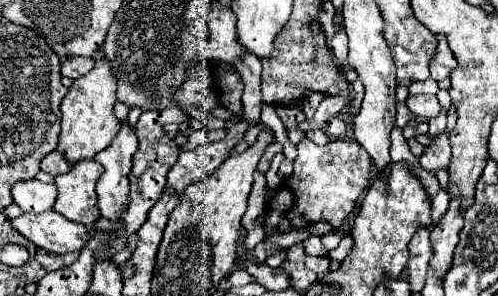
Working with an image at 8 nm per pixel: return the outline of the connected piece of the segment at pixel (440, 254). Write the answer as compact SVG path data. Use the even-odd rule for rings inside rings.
M451 200L447 214L443 216L443 220L439 222L439 226L435 226L431 230L431 246L433 246L433 258L429 262L429 266L435 272L437 280L443 280L443 276L447 274L447 270L451 268L451 260L453 260L453 250L459 242L459 232L463 228L463 216L459 210L459 204L455 200Z

